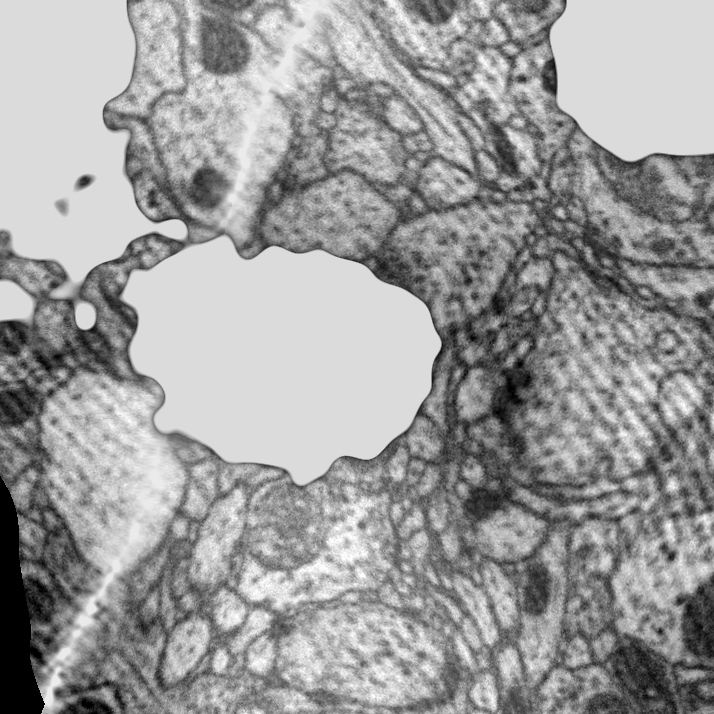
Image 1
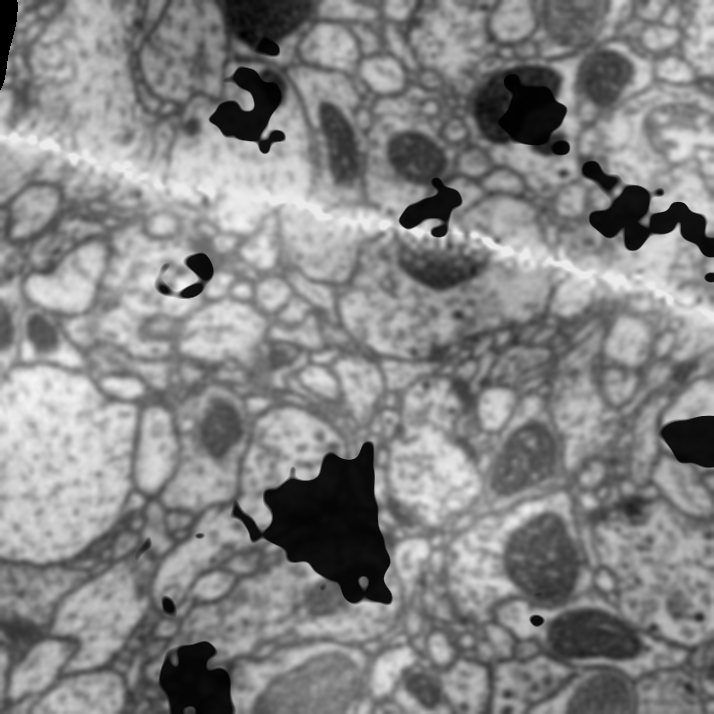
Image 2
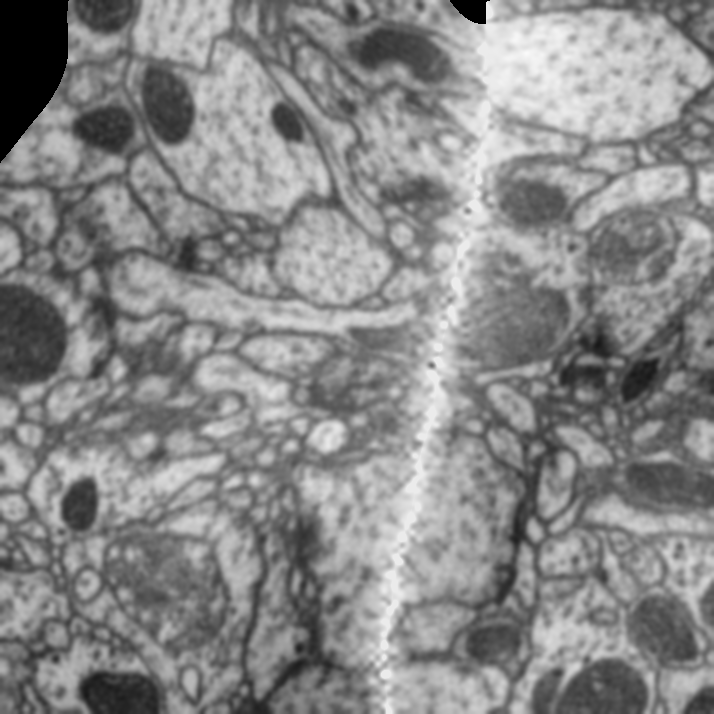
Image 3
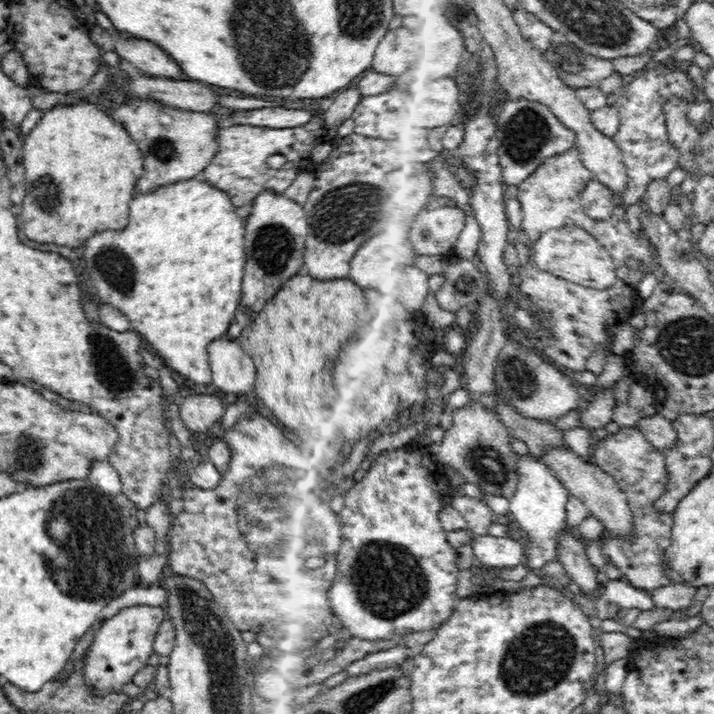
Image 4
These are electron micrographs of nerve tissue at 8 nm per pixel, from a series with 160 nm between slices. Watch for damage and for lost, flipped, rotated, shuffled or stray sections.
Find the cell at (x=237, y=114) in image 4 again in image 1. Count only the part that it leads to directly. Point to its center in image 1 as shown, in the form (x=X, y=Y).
(x=401, y=115)

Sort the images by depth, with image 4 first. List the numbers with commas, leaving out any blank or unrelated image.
4, 2, 1, 3

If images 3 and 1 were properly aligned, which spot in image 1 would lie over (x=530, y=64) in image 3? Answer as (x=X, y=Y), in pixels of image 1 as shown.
(x=91, y=395)

